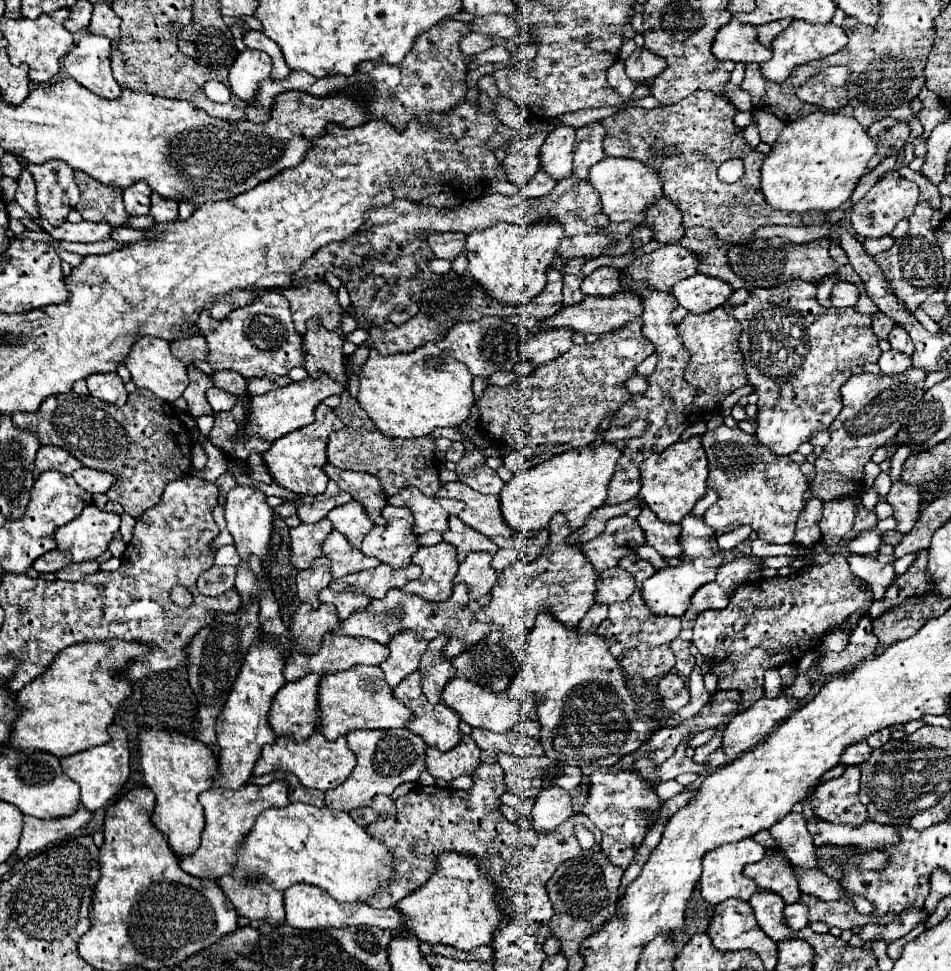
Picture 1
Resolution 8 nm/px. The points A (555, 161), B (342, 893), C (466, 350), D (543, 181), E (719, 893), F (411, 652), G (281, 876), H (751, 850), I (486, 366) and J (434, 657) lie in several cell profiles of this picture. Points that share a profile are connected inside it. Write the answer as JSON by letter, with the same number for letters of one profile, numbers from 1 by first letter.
{"A":1,"B":2,"C":3,"D":4,"E":5,"F":6,"G":2,"H":5,"I":3,"J":7}

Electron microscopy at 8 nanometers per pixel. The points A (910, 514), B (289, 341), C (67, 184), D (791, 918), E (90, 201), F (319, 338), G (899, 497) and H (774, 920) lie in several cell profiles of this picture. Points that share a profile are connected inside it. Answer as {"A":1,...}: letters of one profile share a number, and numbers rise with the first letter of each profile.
{"A":1,"B":2,"C":3,"D":4,"E":5,"F":6,"G":1,"H":7}

